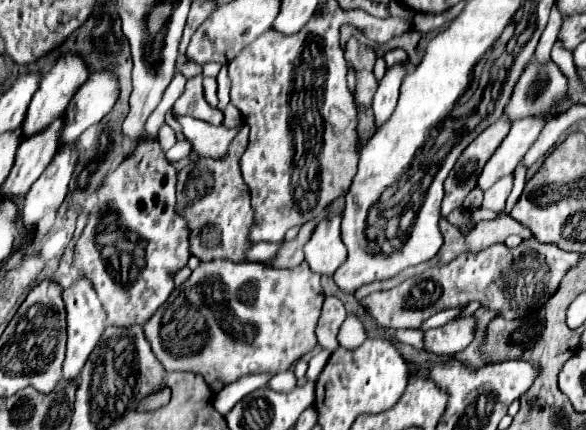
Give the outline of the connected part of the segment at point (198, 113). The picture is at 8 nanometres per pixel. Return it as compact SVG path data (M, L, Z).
M202 76L190 78L186 84L184 94L176 100L174 108L172 108L172 116L192 116L192 118L200 118L204 122L210 122L214 126L220 126L224 116L220 110L210 108L208 102L204 100L204 92L202 92Z

